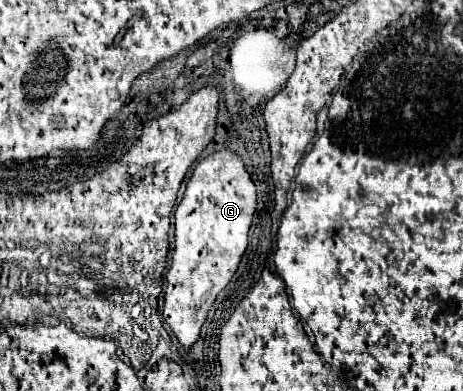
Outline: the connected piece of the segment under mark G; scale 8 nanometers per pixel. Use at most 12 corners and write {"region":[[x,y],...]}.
{"region":[[237,154],[195,166],[175,210],[163,320],[197,342],[247,250]]}

